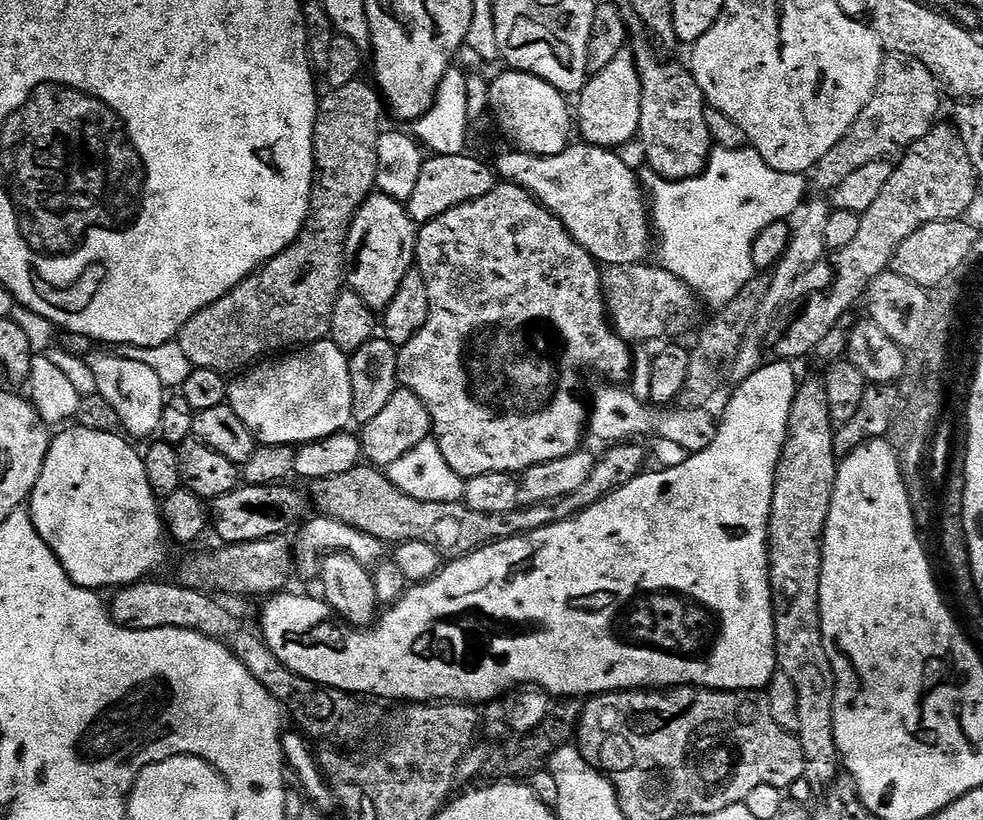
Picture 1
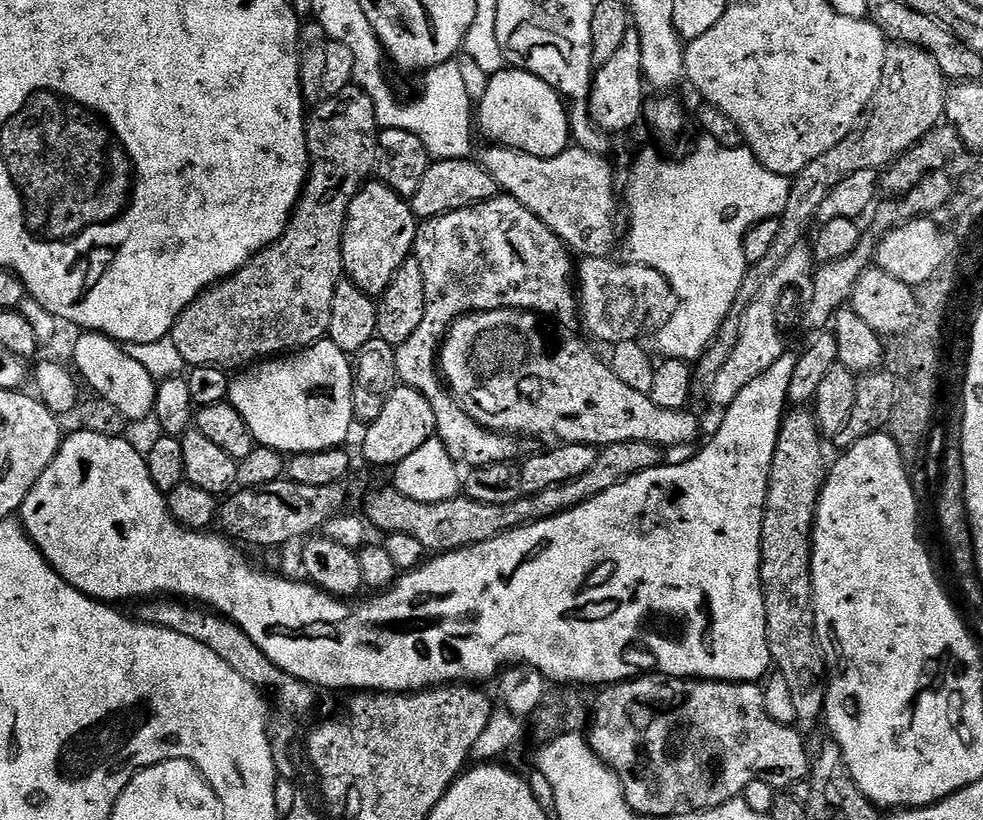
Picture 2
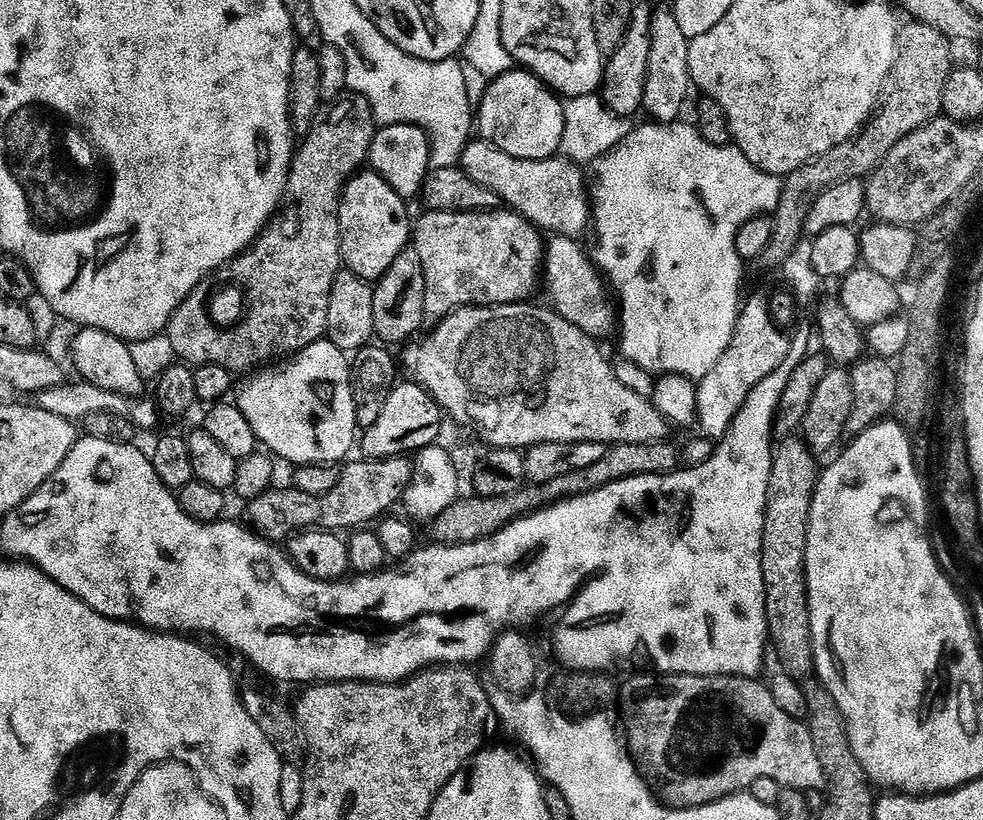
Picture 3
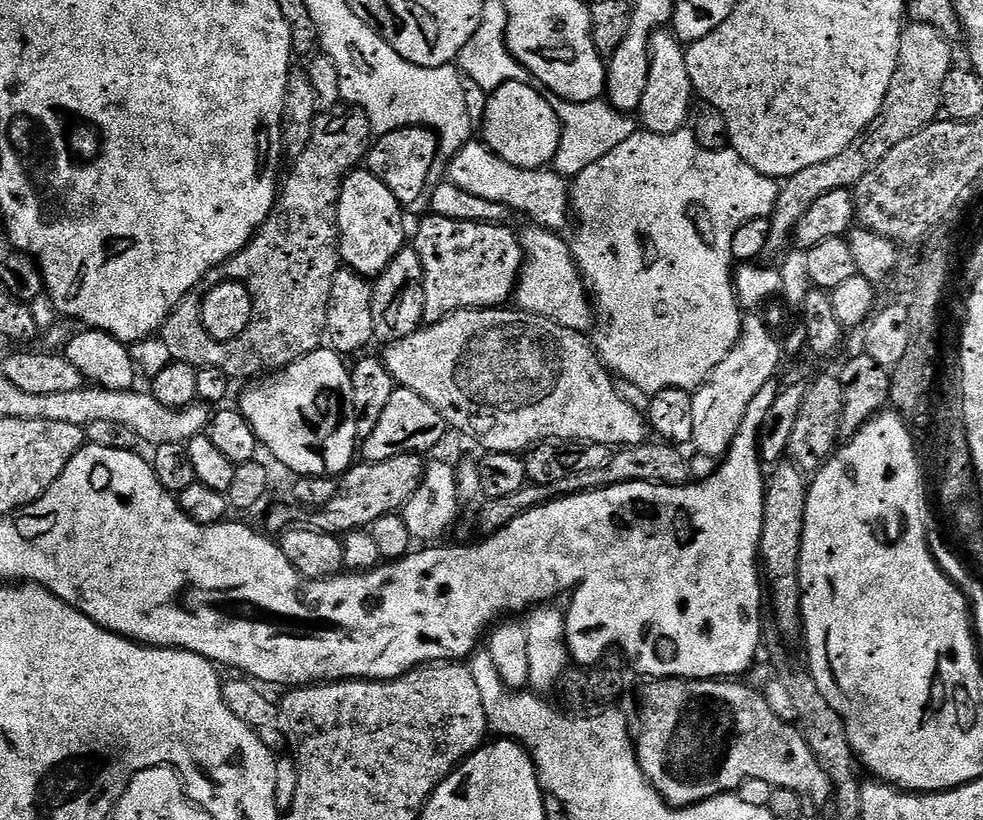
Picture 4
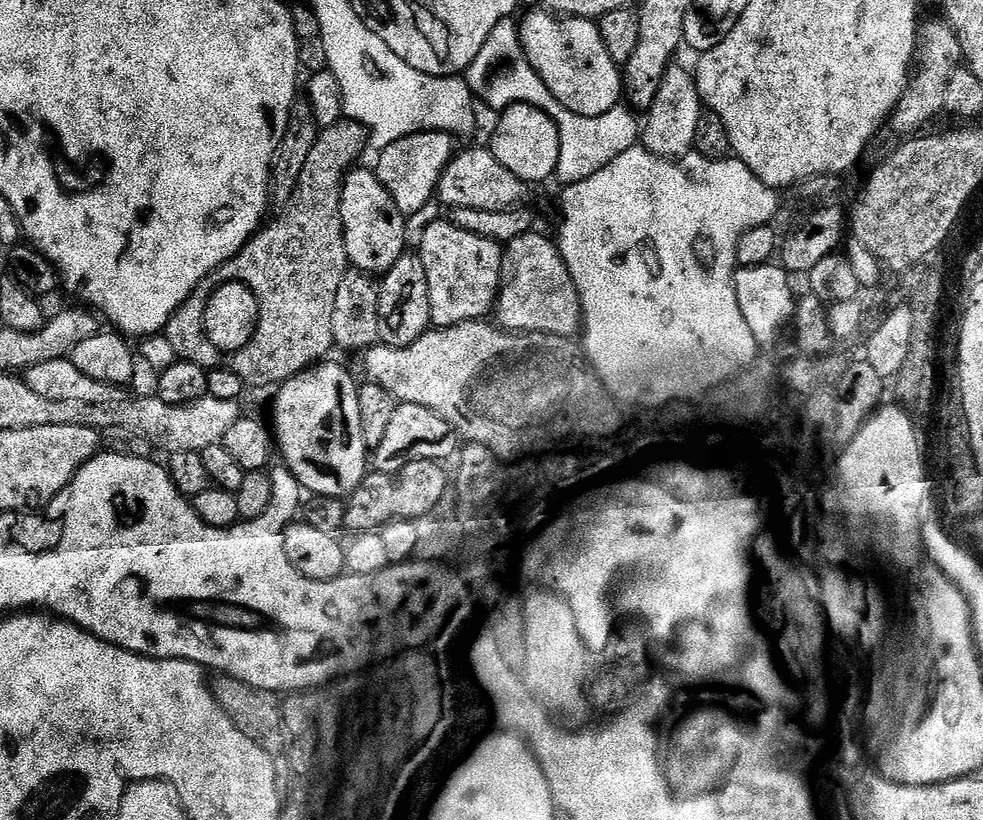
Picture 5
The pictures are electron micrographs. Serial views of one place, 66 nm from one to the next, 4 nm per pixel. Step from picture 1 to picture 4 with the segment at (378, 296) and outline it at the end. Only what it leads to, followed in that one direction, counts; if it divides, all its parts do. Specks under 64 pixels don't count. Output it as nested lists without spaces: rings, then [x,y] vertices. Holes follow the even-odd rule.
[[[354,170],[344,180],[338,202],[340,260],[348,263],[345,265],[360,276],[379,276],[405,247],[404,212],[398,198],[386,190],[386,186],[371,170]]]

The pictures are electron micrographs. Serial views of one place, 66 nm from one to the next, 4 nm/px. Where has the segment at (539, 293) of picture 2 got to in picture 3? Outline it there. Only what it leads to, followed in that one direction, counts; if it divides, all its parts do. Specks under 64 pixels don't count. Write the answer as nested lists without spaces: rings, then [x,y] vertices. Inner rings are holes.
[[[489,210],[486,212],[429,212],[423,213],[421,220],[414,224],[414,247],[418,250],[418,258],[422,258],[422,274],[426,274],[426,298],[424,299],[424,315],[429,321],[439,322],[445,316],[460,308],[476,305],[499,306],[501,304],[522,304],[533,299],[538,285],[542,280],[542,265],[545,263],[545,241],[540,241],[541,233],[535,224],[511,210]]]

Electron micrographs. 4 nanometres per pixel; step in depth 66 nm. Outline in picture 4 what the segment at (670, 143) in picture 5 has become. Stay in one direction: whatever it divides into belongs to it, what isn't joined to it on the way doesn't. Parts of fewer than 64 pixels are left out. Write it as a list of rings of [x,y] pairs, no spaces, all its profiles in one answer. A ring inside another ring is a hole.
[[[657,31],[652,38],[649,85],[646,86],[646,94],[638,111],[642,124],[644,119],[643,127],[661,138],[676,135],[687,125],[684,124],[687,120],[689,123],[694,112],[694,89],[688,73],[685,45],[675,35],[667,36],[664,32],[666,31]]]

